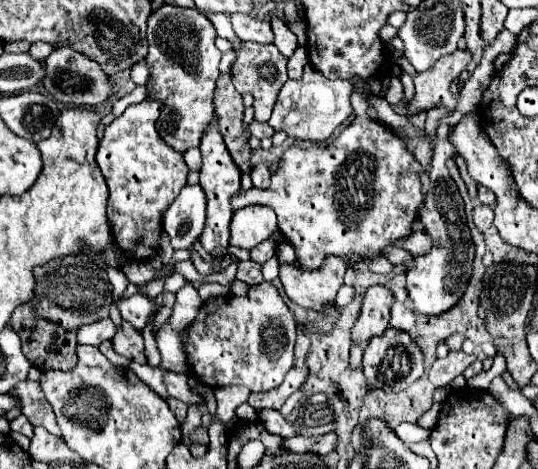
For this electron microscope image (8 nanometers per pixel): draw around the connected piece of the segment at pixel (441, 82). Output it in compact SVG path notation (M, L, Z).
M458 49L442 59L438 59L438 63L434 63L434 67L430 67L430 71L418 73L414 77L414 97L406 103L408 105L408 113L416 115L422 111L432 109L436 103L444 101L444 105L448 109L454 109L454 95L450 91L452 83L458 79L458 75L462 71L466 71L470 63L470 53L464 49Z

